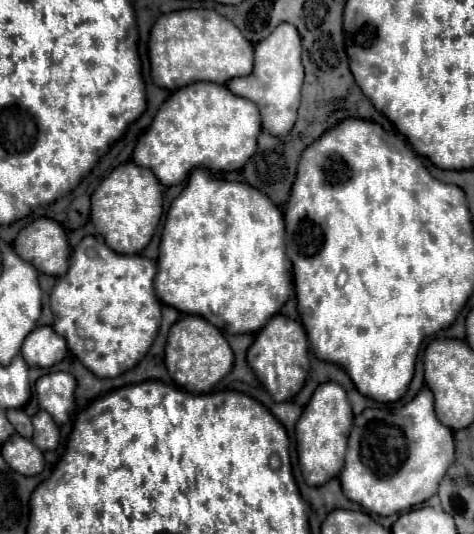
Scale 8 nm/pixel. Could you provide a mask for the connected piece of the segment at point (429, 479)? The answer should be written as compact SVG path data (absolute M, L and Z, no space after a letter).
M423 386L417 396L401 408L367 408L355 416L349 452L339 480L349 500L379 516L391 516L429 500L453 464L453 456L453 430L437 420L433 394Z

